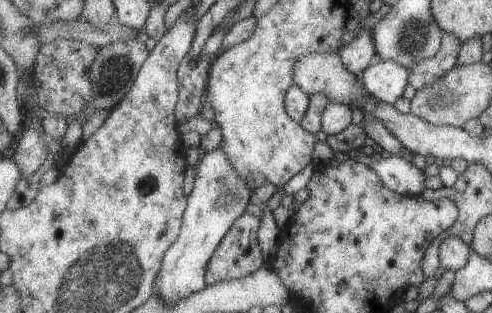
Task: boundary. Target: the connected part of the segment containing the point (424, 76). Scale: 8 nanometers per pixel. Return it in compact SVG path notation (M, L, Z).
M443 32L440 52L431 59L417 64L410 70L410 84L417 91L434 86L442 77L446 77L458 64L463 42L451 32Z

